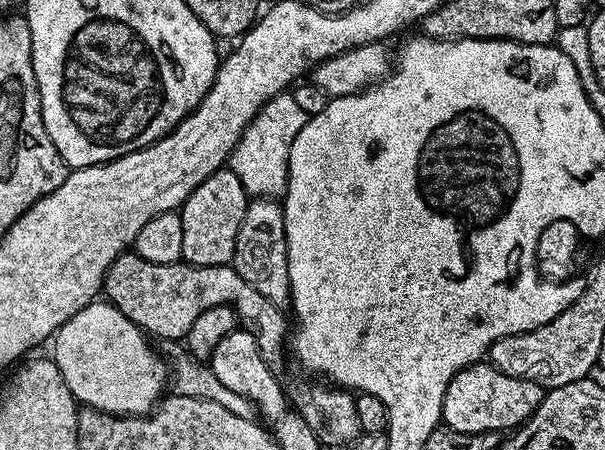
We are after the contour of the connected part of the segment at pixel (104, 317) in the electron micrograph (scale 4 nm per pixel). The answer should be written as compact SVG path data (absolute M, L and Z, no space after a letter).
M94 301L86 305L86 309L74 313L74 317L70 317L70 321L66 321L56 332L54 362L77 404L88 409L107 411L109 415L147 415L166 391L165 360L160 360L152 352L148 342L149 336L141 331L134 321L127 319L118 308L107 301Z

